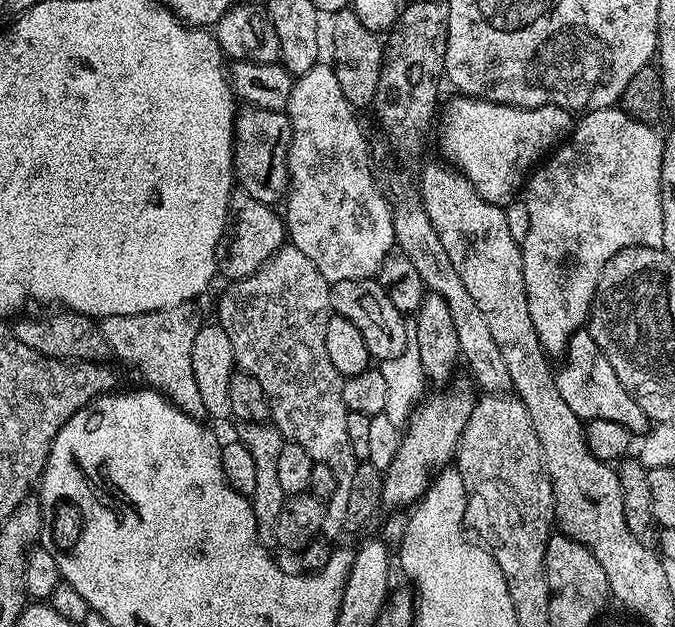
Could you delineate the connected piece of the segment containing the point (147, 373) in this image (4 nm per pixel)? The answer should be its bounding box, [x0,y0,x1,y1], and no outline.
[99,302,208,421]

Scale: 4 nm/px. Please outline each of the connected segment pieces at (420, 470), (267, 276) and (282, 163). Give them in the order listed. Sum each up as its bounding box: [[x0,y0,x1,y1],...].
[[383,388,474,510],[218,246,358,542],[232,106,292,205]]

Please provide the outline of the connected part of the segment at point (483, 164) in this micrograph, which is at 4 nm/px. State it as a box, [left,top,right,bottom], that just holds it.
[440,94,574,206]

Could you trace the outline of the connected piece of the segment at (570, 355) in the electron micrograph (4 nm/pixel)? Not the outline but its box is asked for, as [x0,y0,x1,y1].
[555,330,650,434]

